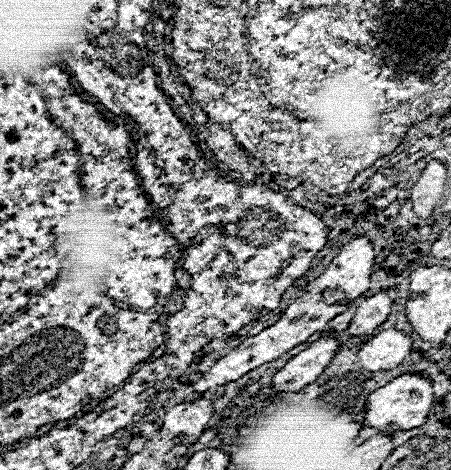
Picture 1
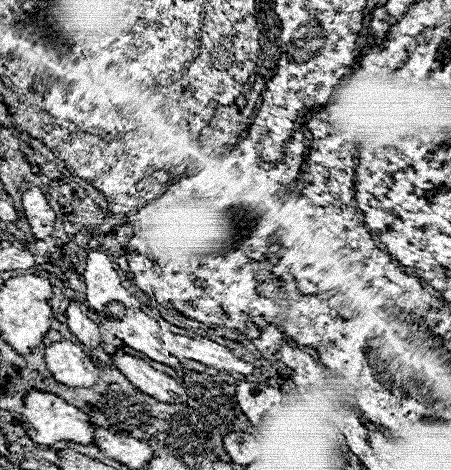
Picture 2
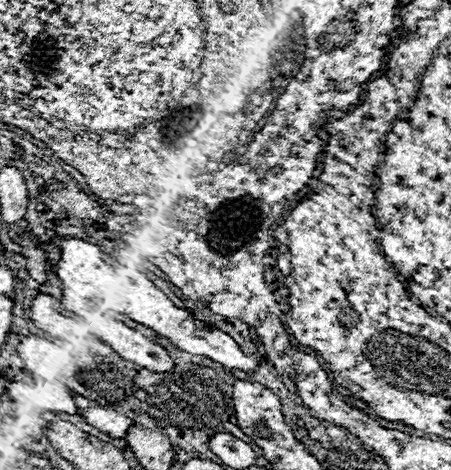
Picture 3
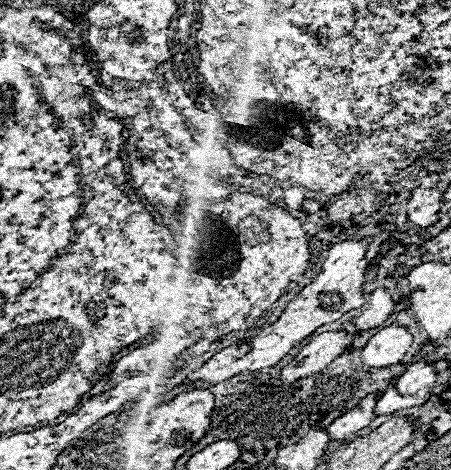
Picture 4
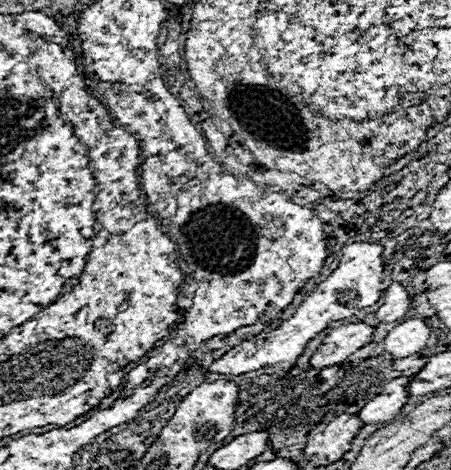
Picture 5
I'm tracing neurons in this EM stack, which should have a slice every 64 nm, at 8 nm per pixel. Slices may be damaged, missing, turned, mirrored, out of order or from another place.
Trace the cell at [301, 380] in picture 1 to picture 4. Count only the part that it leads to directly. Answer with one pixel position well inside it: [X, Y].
[316, 356]

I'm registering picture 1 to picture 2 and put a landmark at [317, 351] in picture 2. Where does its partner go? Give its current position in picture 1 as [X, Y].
[131, 365]

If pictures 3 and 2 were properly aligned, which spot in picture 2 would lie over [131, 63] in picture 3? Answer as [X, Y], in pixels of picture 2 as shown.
[135, 20]

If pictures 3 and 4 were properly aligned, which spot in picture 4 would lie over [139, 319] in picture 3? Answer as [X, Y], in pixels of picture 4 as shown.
[305, 334]

